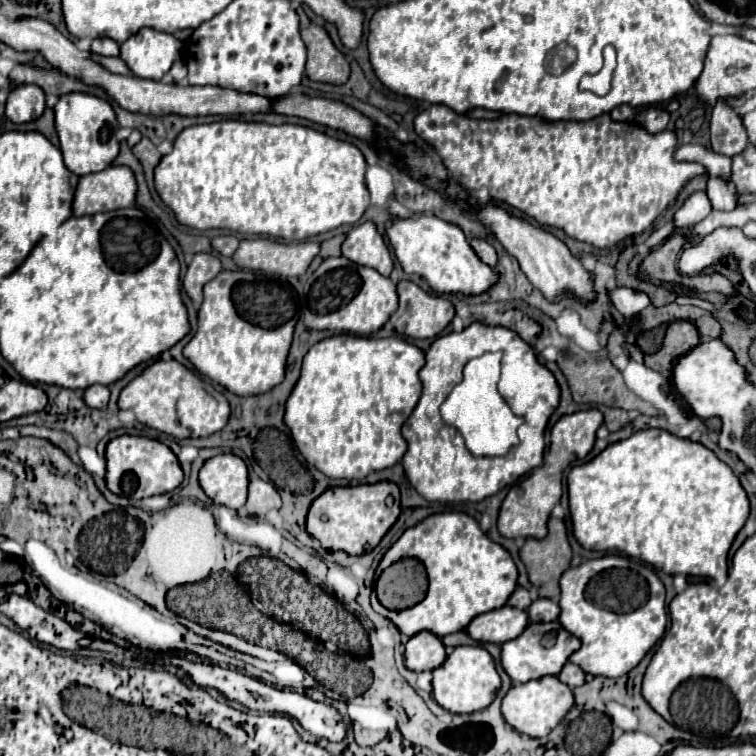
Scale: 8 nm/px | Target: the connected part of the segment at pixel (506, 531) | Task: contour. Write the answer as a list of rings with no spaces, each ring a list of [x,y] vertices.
[[[523,478],[515,486],[511,486],[511,490],[507,492],[507,496],[501,504],[499,518],[497,518],[497,530],[505,538],[517,538],[517,536],[545,538],[547,518],[551,514],[551,508],[561,498],[561,484],[551,484],[551,482],[553,482],[551,478]]]

